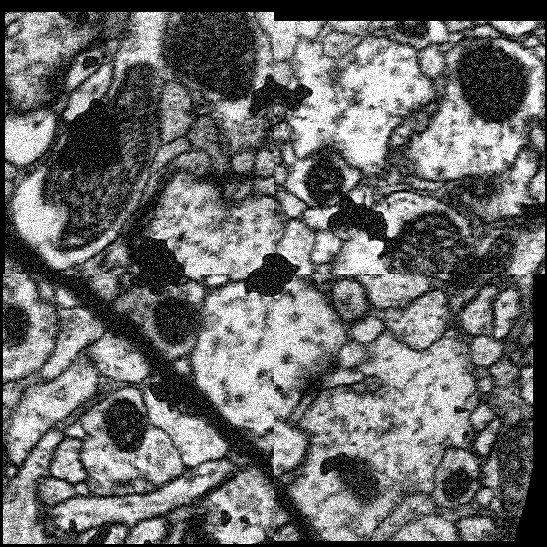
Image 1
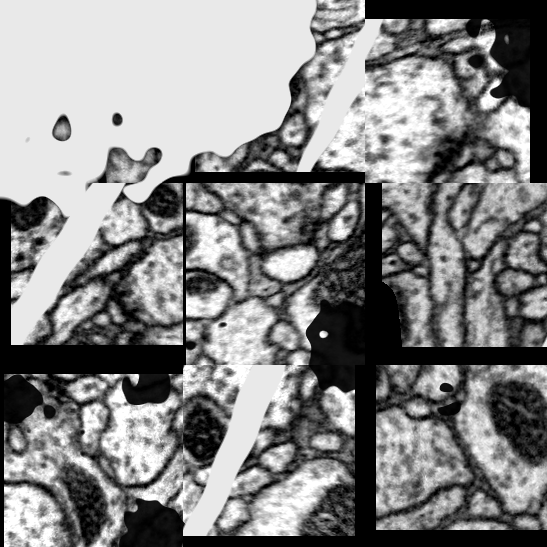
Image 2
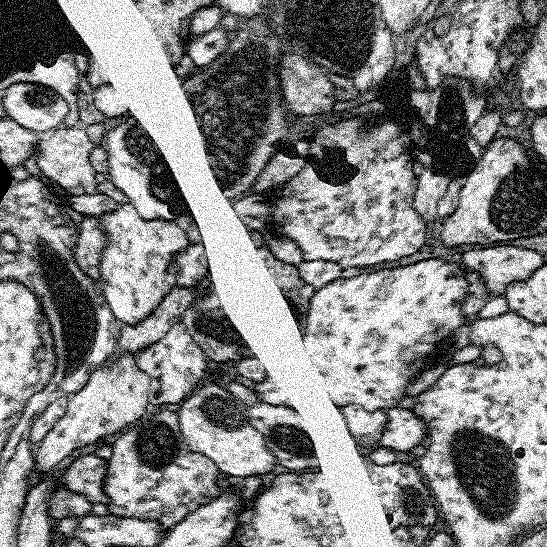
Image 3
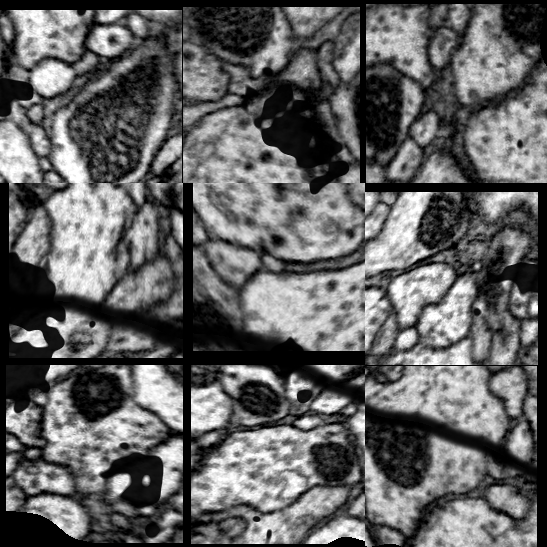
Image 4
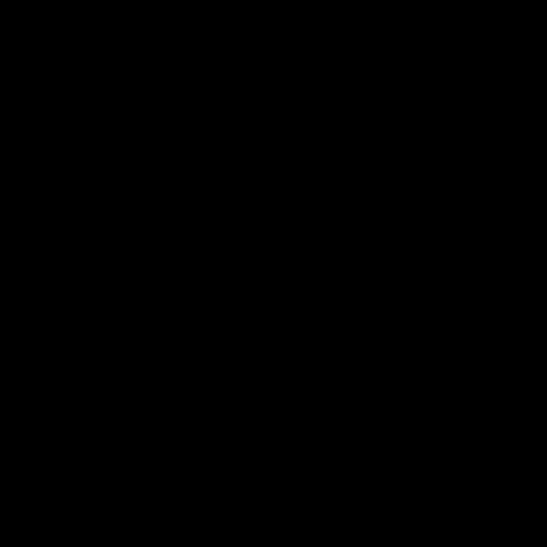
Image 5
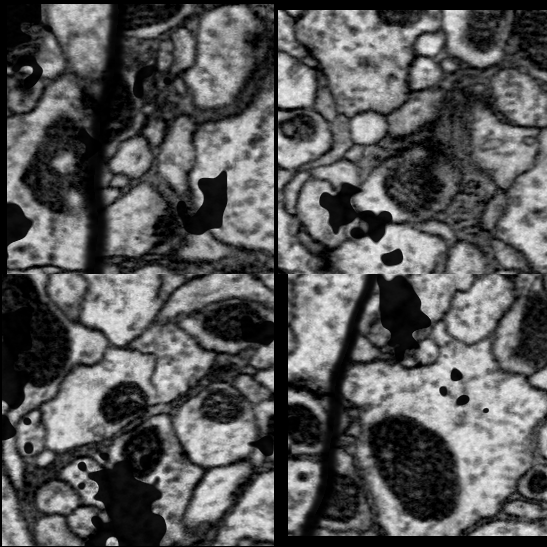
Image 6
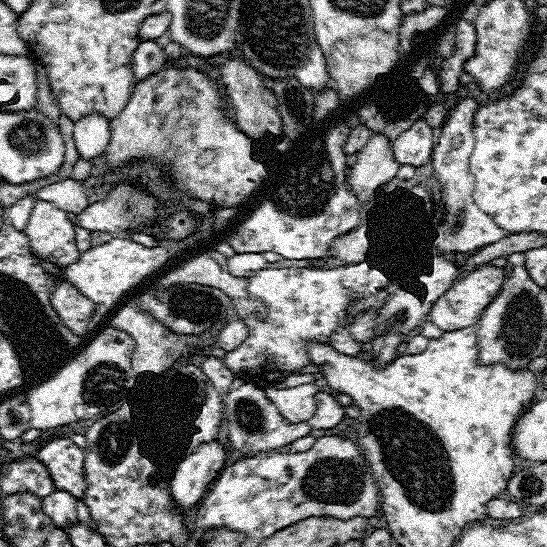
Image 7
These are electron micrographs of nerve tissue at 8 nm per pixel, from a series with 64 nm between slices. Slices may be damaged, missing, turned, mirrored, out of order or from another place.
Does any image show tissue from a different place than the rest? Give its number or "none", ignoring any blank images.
none

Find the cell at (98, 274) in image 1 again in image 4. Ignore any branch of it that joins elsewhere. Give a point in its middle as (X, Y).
(144, 235)

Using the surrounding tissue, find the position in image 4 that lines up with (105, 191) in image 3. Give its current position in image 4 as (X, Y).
(50, 182)

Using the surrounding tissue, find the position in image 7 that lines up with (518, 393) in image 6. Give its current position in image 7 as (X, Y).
(505, 377)

